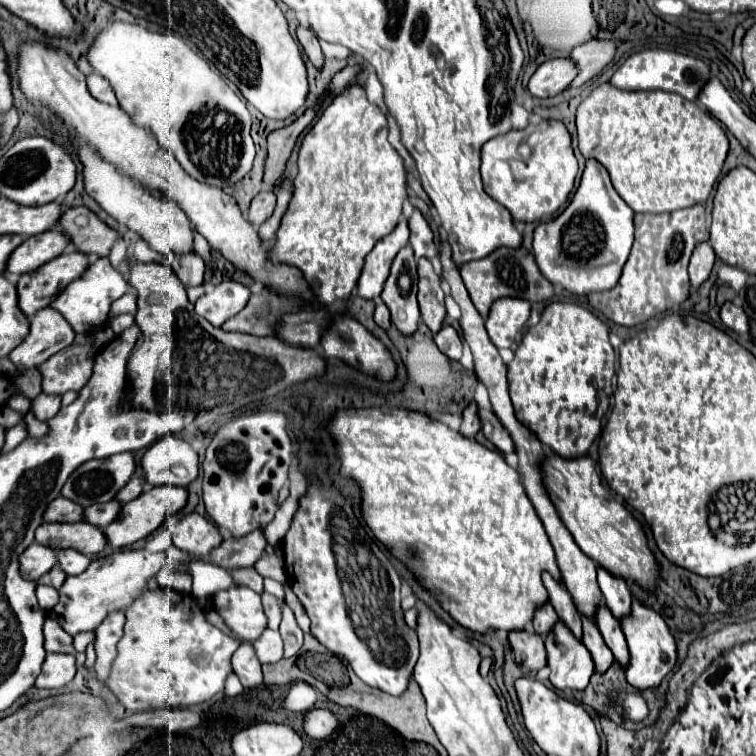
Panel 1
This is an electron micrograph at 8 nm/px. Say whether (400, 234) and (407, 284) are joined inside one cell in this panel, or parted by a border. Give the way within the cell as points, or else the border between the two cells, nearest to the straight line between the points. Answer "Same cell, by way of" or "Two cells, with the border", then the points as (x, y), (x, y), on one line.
Two cells, with the border (380, 297), (385, 281), (389, 276), (393, 259), (397, 256), (398, 250), (401, 250), (402, 246), (407, 246), (408, 244)

